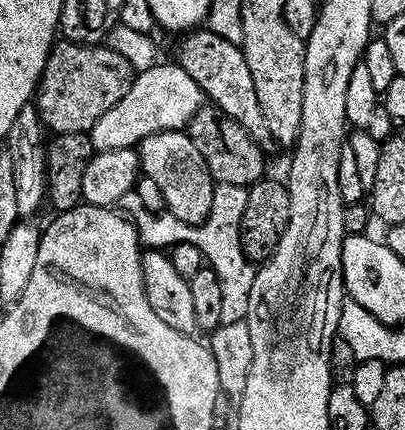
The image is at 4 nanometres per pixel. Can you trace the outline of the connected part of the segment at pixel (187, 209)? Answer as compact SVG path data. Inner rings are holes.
M165 130L163 134L153 134L143 139L137 151L141 173L156 180L156 184L160 184L160 192L164 192L166 210L188 225L200 226L204 223L215 210L216 183L208 164L204 164L204 156L200 156L196 144L192 144L189 133Z

